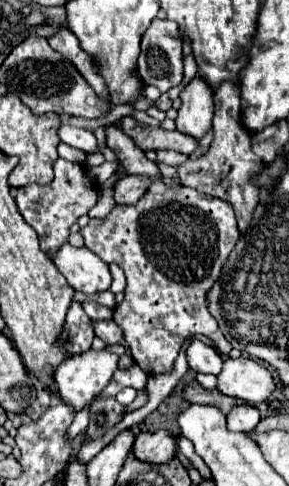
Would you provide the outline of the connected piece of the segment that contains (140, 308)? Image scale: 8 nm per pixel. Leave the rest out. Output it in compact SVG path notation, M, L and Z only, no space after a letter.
M117 125L107 127L105 133L107 133L107 147L111 147L117 153L119 163L125 167L127 173L149 175L153 179L137 205L115 205L105 219L91 219L89 225L81 229L85 247L95 251L103 261L117 263L125 271L127 277L127 287L123 291L125 299L113 309L113 321L125 331L125 341L129 343L129 351L135 363L147 375L171 373L183 341L191 335L209 337L219 347L219 351L227 355L233 347L223 337L217 319L213 319L213 315L209 313L207 293L209 287L213 287L213 283L221 277L225 259L229 259L233 247L237 245L239 229L233 207L229 207L229 203L225 203L223 199L201 195L199 191L183 185L167 187L161 181L161 171L157 163L149 161L145 153Z

